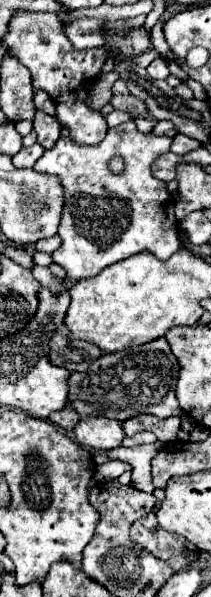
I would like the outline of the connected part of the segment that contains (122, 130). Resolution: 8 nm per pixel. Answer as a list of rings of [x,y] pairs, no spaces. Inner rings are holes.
[[[130,120],[130,122],[124,122],[124,124],[116,126],[116,128],[110,128],[108,134],[106,134],[106,138],[104,138],[98,146],[76,146],[68,136],[62,136],[62,138],[56,142],[56,146],[52,146],[52,150],[46,150],[44,156],[36,162],[34,168],[36,168],[38,172],[58,174],[58,176],[62,178],[64,188],[66,188],[66,204],[64,204],[64,212],[62,212],[62,222],[60,222],[60,228],[58,228],[58,234],[60,234],[60,238],[62,238],[62,246],[52,254],[52,258],[54,258],[56,264],[60,264],[60,266],[68,272],[68,278],[72,278],[72,280],[92,278],[92,276],[96,276],[98,272],[102,272],[106,266],[110,266],[110,264],[114,264],[114,262],[120,262],[120,260],[124,260],[124,258],[128,258],[128,256],[132,256],[132,254],[144,252],[144,250],[152,252],[152,254],[158,256],[160,260],[168,260],[174,252],[178,252],[178,250],[182,248],[180,238],[178,238],[178,222],[176,222],[174,206],[172,206],[172,204],[174,204],[174,198],[168,194],[166,182],[156,180],[156,178],[152,176],[152,168],[150,168],[150,166],[154,164],[154,160],[156,160],[160,154],[166,154],[166,152],[170,150],[170,144],[172,144],[172,138],[168,138],[168,136],[154,136],[154,134],[142,134],[142,132],[136,128],[136,122]],[[114,156],[120,156],[120,158],[124,160],[124,172],[122,172],[122,174],[110,172],[110,160],[112,160]]]

